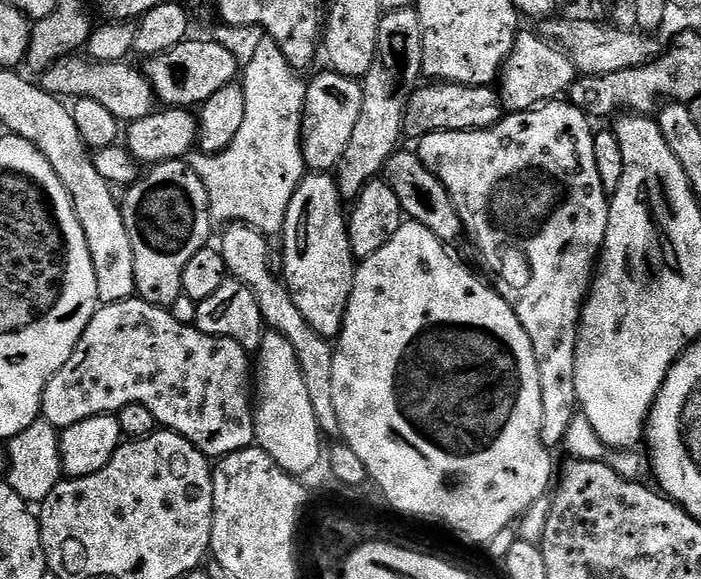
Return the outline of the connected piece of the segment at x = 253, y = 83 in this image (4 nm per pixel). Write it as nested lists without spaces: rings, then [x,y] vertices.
[[[263,36],[250,62],[242,68],[245,117],[234,138],[219,153],[196,150],[187,157],[188,166],[206,187],[213,225],[244,223],[263,234],[283,229],[290,198],[306,174],[300,146],[304,96],[297,76],[277,44]]]

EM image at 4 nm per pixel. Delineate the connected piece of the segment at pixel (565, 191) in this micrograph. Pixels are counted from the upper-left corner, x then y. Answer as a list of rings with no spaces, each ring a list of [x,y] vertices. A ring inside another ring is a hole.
[[[551,98],[533,108],[512,110],[507,114],[487,127],[425,131],[418,155],[452,195],[468,239],[480,251],[482,264],[496,279],[496,291],[514,310],[518,322],[522,322],[522,330],[530,334],[530,346],[534,346],[534,358],[538,362],[538,386],[542,386],[540,437],[552,450],[555,444],[563,443],[577,407],[574,390],[576,333],[598,256],[596,247],[608,225],[610,196],[598,174],[598,162],[594,162],[594,127],[587,112],[567,99]]]

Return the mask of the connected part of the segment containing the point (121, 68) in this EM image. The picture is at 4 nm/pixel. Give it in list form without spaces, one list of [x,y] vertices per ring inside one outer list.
[[[67,54],[53,61],[48,69],[39,73],[40,87],[45,88],[51,96],[84,97],[102,102],[102,106],[106,106],[106,110],[110,110],[110,114],[121,122],[146,118],[157,107],[156,91],[139,67],[131,68],[124,60],[94,60],[78,55]]]

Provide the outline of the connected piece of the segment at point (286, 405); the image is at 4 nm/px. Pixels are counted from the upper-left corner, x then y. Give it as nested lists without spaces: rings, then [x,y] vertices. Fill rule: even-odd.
[[[273,330],[265,331],[260,338],[260,346],[254,352],[254,407],[252,410],[252,421],[256,431],[256,444],[282,470],[286,470],[292,476],[303,477],[303,472],[308,472],[316,463],[321,463],[322,448],[320,452],[320,440],[322,433],[319,428],[318,419],[314,416],[314,407],[311,405],[310,392],[306,388],[306,379],[299,366],[298,357],[293,346],[287,338]]]

